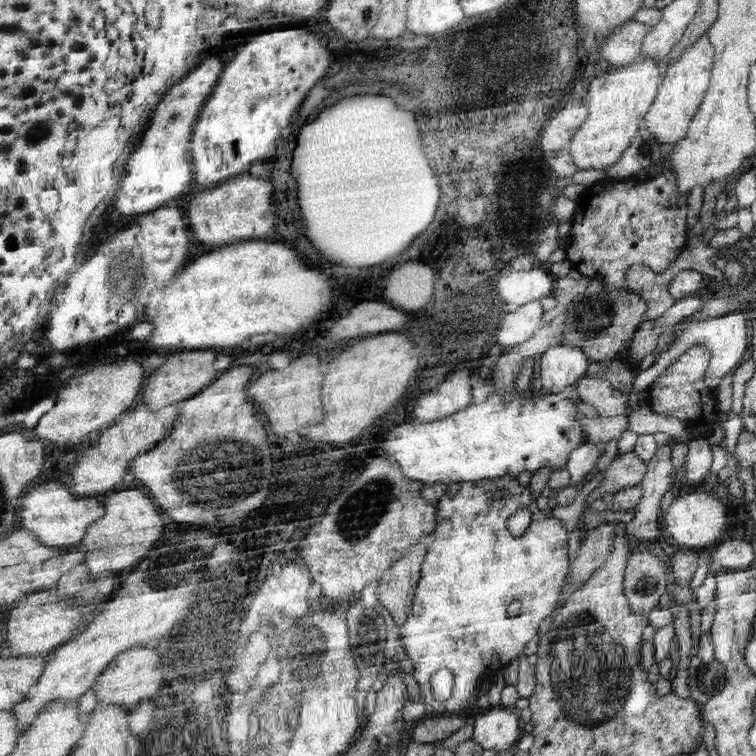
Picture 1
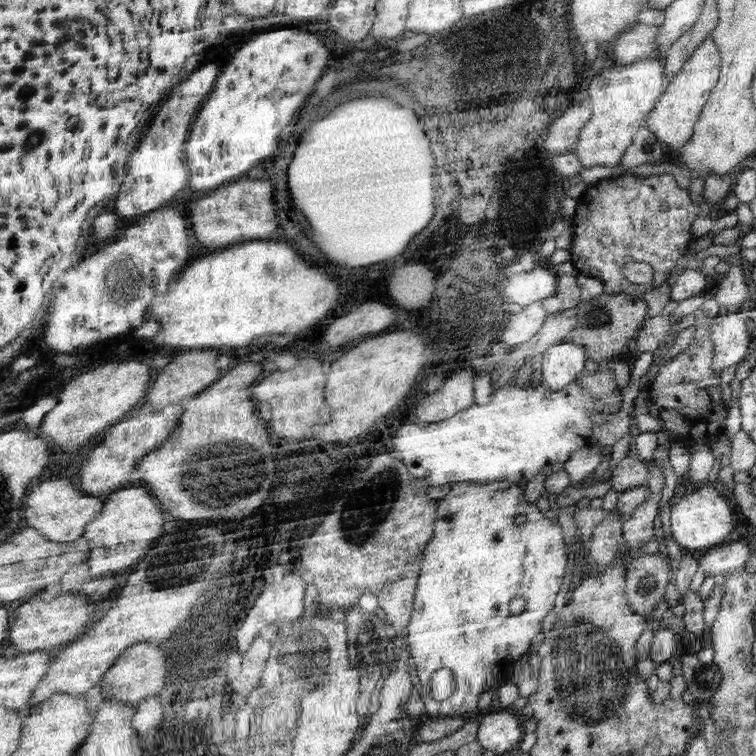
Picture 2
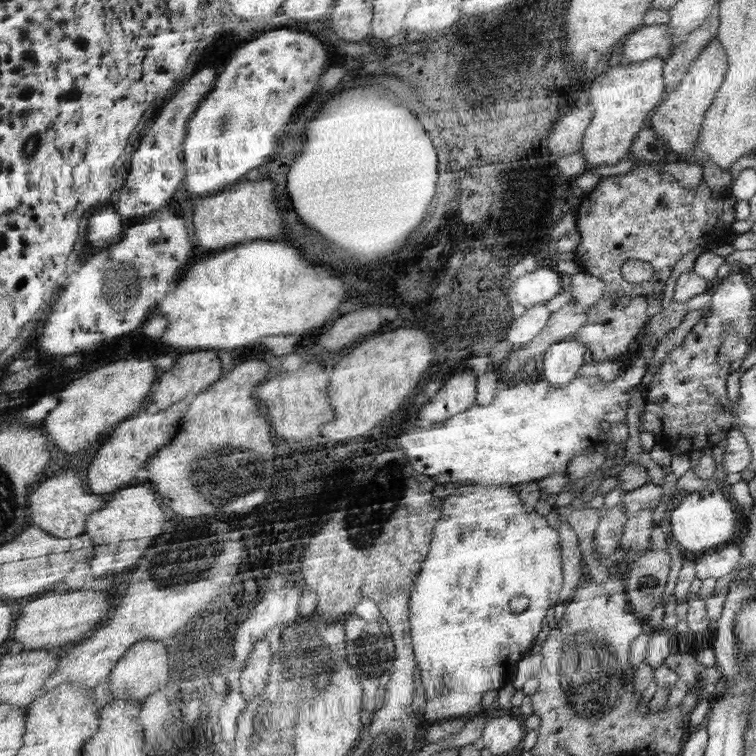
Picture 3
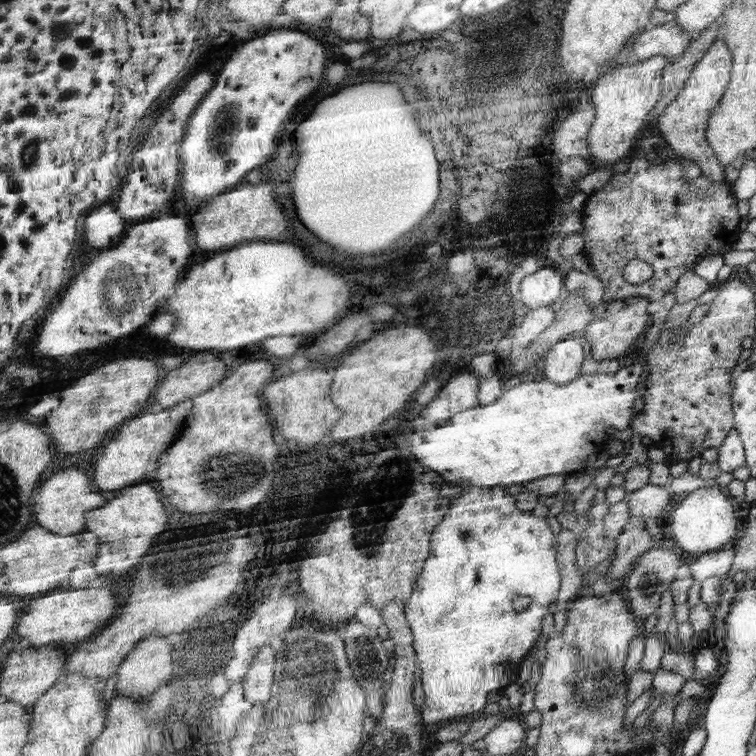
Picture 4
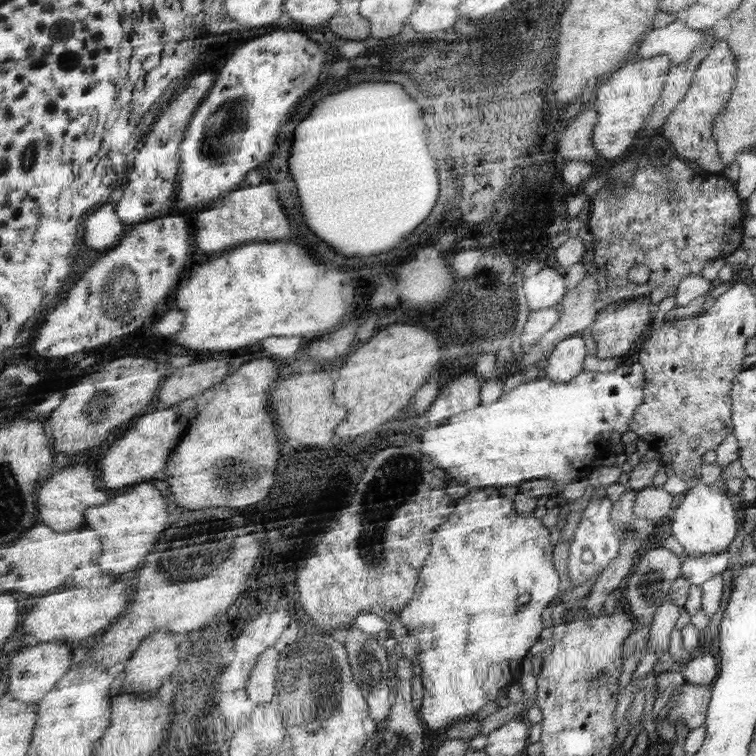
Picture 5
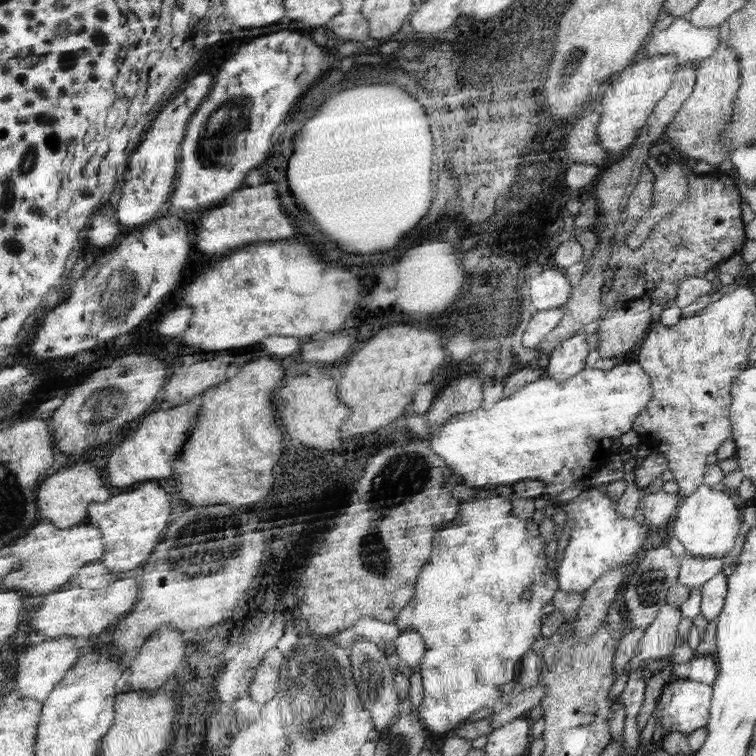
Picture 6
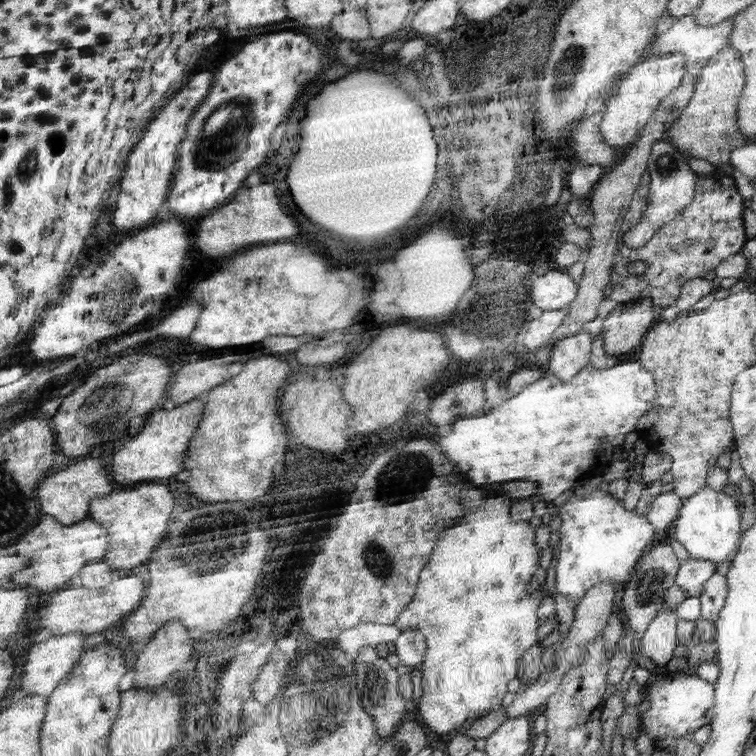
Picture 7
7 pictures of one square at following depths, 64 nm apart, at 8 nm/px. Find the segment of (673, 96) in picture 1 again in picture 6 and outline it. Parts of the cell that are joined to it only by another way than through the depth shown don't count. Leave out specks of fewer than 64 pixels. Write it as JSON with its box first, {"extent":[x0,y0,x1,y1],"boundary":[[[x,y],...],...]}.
{"extent":[665,40,741,170],"boundary":[[[721,40],[717,50],[701,62],[701,66],[697,70],[695,92],[693,92],[691,100],[687,100],[687,104],[683,104],[683,110],[677,112],[675,122],[667,126],[665,140],[669,140],[673,144],[673,148],[679,148],[679,152],[685,158],[693,158],[695,162],[705,162],[707,166],[711,166],[715,170],[723,168],[727,152],[721,146],[719,134],[721,134],[721,128],[731,120],[733,102],[739,92],[739,86],[741,86],[739,56],[737,56],[737,52],[731,50],[731,46],[727,46]]]}

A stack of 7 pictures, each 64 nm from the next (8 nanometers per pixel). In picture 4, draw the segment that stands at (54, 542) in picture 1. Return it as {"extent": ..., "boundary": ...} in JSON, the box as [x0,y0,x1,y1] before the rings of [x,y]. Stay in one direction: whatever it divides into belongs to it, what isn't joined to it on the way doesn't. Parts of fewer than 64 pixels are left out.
{"extent":[33,468,107,536],"boundary":[[[69,468],[57,472],[53,478],[49,478],[39,492],[35,494],[33,512],[37,516],[37,522],[51,532],[57,532],[61,536],[73,536],[73,532],[85,530],[85,514],[95,508],[103,508],[107,504],[107,498],[101,492],[93,490],[91,474],[79,468]]]}

